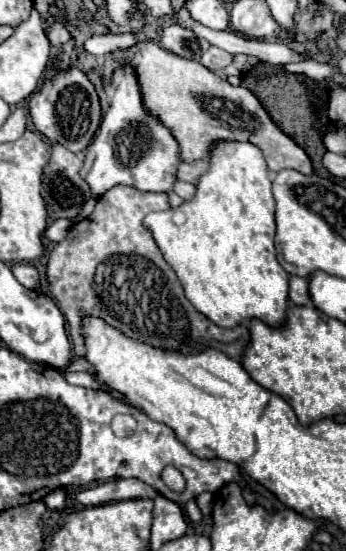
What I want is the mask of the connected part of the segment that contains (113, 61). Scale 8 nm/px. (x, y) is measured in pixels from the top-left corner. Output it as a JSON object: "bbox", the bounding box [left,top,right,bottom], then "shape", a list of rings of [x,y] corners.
{"bbox":[102,41,312,175],"shape":[[[138,41],[128,49],[114,49],[108,53],[102,65],[104,87],[112,83],[112,73],[124,65],[130,65],[136,73],[144,109],[176,137],[182,161],[206,159],[214,141],[230,139],[258,145],[272,173],[282,169],[296,169],[304,175],[312,173],[306,151],[274,125],[260,101],[246,87],[234,87],[224,77],[208,71],[202,63],[168,53],[154,41]]]}

